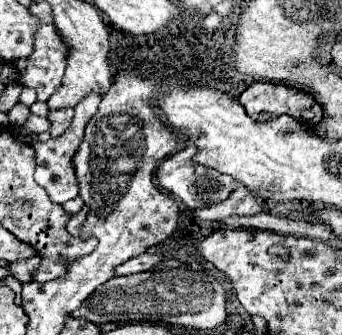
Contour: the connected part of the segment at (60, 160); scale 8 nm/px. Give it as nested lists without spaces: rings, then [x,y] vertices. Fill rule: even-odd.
[[[92,93],[90,97],[86,97],[86,99],[74,109],[76,115],[74,115],[74,119],[72,119],[72,125],[70,125],[58,139],[50,139],[50,141],[46,141],[46,143],[38,141],[36,135],[28,133],[24,127],[16,127],[16,135],[22,137],[22,139],[26,139],[26,143],[32,143],[34,149],[36,149],[36,173],[34,173],[34,179],[38,181],[38,185],[42,185],[42,187],[50,193],[50,199],[54,199],[58,205],[62,205],[62,203],[66,203],[68,199],[74,199],[74,197],[78,195],[78,179],[76,179],[76,175],[74,175],[72,157],[74,157],[74,153],[78,151],[78,147],[80,147],[80,143],[82,143],[84,127],[86,127],[86,123],[94,117],[94,113],[96,113],[96,109],[98,109],[98,105],[100,105],[100,99],[102,99],[102,97],[98,97],[98,95],[94,95],[94,93]]]

